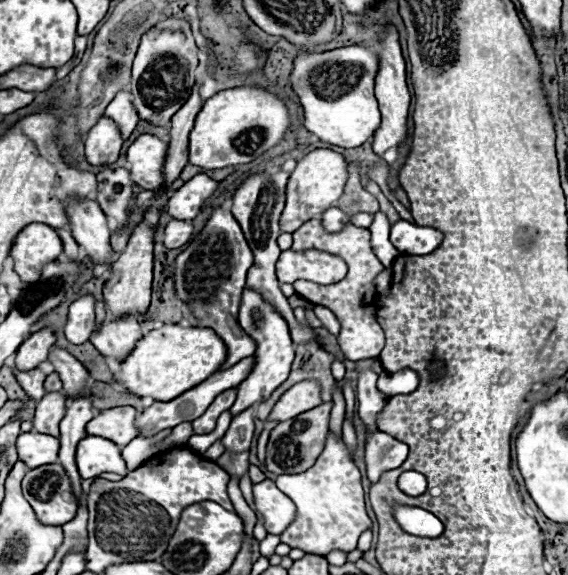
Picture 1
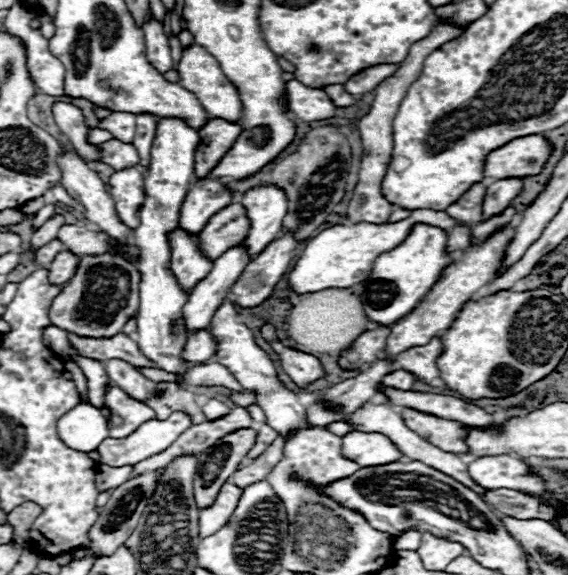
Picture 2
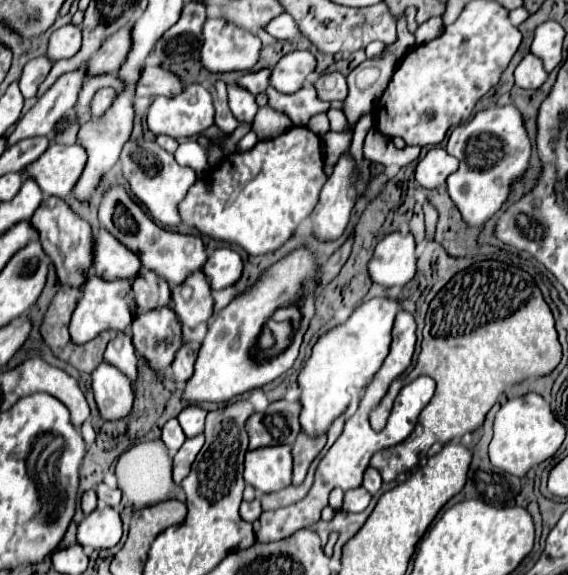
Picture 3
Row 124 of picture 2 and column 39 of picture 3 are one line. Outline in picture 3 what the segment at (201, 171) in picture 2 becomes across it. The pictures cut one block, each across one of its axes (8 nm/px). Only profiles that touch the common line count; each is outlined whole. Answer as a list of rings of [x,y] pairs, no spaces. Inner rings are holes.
[[[44,198],[28,222],[38,232],[38,240],[44,252],[52,258],[60,282],[80,288],[86,280],[94,254],[94,236],[90,224],[82,220],[76,212],[72,212],[62,198]]]

